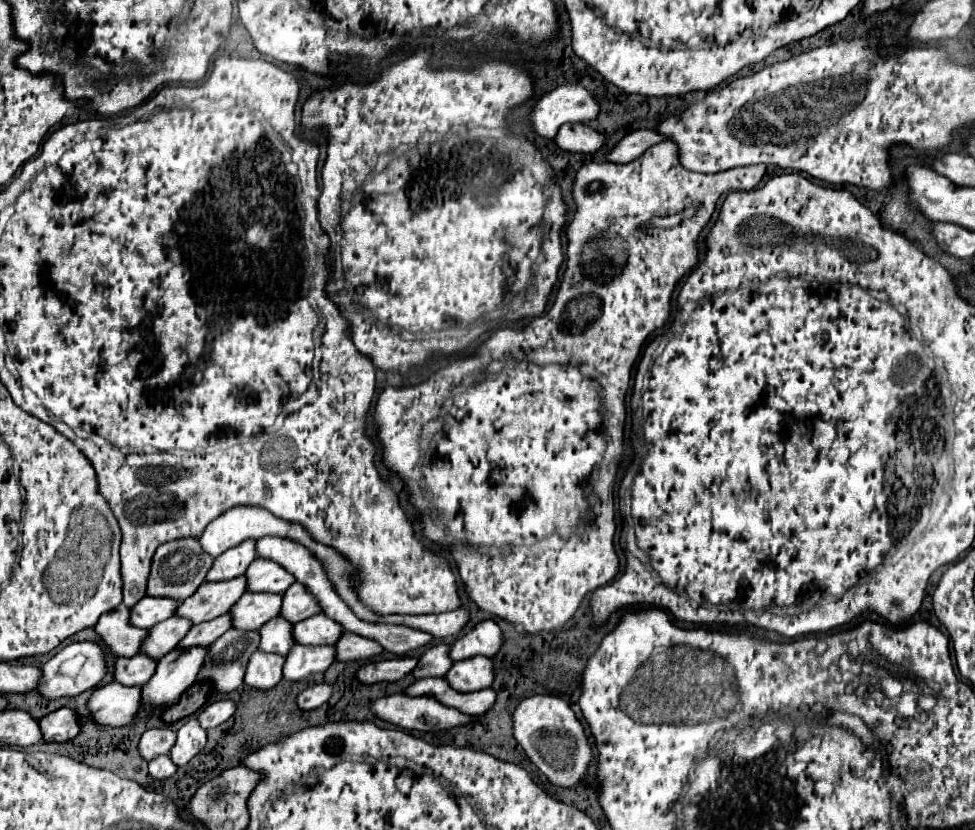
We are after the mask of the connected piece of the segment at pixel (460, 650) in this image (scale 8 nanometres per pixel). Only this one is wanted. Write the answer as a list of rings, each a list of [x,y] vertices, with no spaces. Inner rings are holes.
[[[493,619],[479,621],[469,633],[457,637],[451,645],[451,659],[469,659],[475,655],[493,657],[501,647],[501,629]]]

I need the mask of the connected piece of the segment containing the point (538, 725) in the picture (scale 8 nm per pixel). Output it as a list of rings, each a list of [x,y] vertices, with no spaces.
[[[533,695],[523,699],[513,711],[513,737],[553,785],[573,787],[587,773],[587,765],[591,761],[591,745],[585,737],[583,725],[577,721],[575,713],[561,697]]]

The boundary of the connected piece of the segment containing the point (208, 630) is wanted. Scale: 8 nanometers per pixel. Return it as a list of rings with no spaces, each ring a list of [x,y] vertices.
[[[227,613],[213,619],[213,621],[193,625],[191,631],[183,637],[183,643],[179,643],[179,647],[209,647],[229,627],[231,627],[231,617]]]

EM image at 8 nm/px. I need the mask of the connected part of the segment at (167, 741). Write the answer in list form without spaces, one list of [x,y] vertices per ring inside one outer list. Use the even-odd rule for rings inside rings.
[[[161,727],[161,729],[149,729],[141,735],[139,741],[139,755],[145,761],[155,759],[157,755],[165,755],[169,753],[169,749],[175,743],[175,733],[169,727]]]

